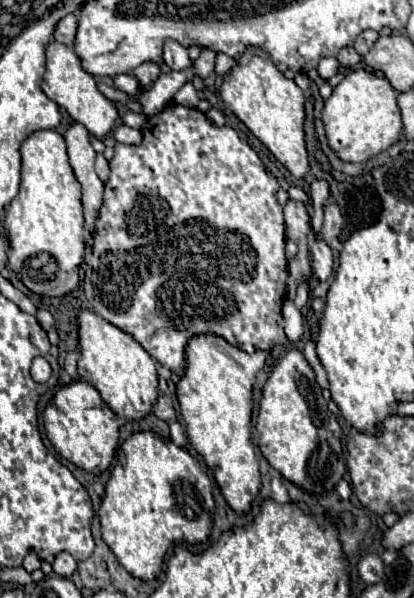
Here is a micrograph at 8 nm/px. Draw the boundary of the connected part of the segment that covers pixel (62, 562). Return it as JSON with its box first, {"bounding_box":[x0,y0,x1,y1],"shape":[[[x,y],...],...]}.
{"bounding_box":[52,551,76,577],"shape":[[[62,551],[62,553],[58,553],[58,555],[54,557],[52,569],[54,569],[54,573],[56,573],[56,575],[72,577],[72,573],[74,573],[74,569],[76,569],[76,559],[74,559],[70,553]]]}

